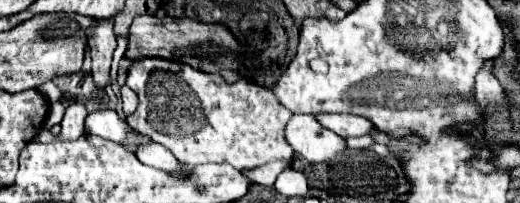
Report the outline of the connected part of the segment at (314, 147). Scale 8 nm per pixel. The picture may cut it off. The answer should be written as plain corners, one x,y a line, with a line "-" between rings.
292,116
286,126
286,140
296,154
310,162
332,160
346,150
344,138
322,128
314,116

